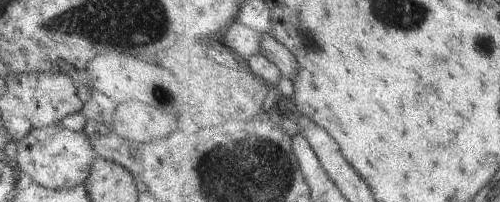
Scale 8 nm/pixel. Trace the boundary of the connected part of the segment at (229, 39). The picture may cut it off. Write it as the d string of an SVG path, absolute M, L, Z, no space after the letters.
M237 20L227 29L222 41L243 62L248 62L255 54L262 53L262 33Z

